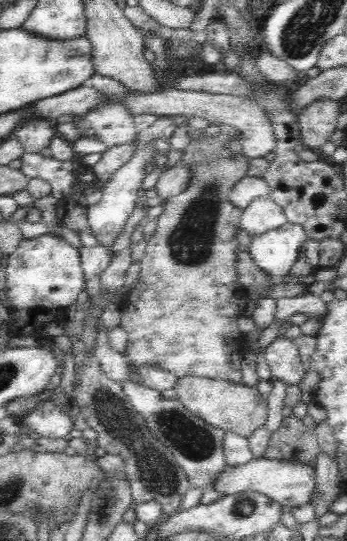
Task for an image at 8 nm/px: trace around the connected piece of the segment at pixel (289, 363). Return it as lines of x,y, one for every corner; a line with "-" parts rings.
280,336
265,349
265,361
272,375
271,380
278,380
284,383
286,388
291,385
299,385
308,371
303,366
303,361
298,349
285,336

